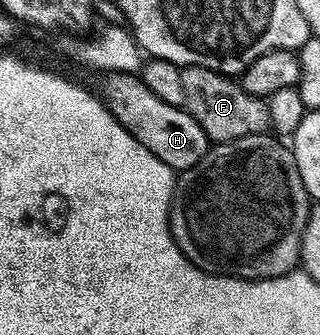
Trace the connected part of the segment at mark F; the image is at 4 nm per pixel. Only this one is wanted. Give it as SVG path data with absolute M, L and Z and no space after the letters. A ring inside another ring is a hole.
M182 66L184 109L214 143L230 142L248 134L264 134L270 129L266 99L257 98L242 88L240 81L211 68Z

